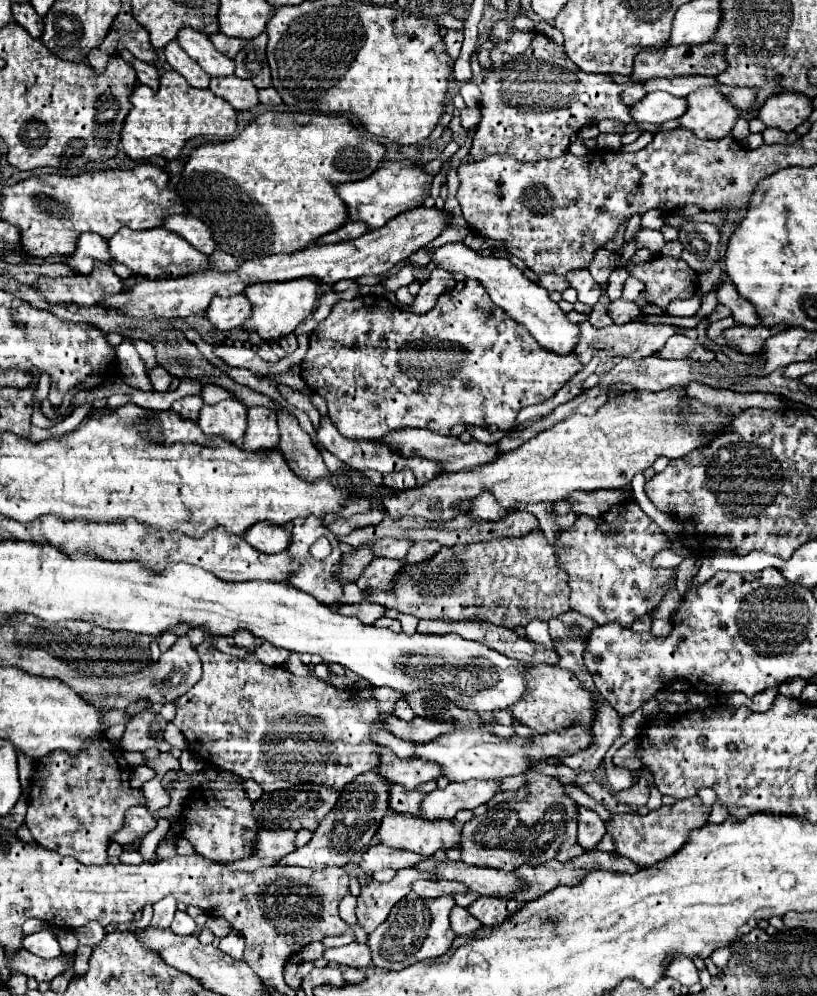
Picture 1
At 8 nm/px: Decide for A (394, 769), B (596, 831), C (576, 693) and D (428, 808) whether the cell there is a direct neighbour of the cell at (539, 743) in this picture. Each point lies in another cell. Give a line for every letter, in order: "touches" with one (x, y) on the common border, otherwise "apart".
A: touches (432, 761)
B: apart
C: touches (566, 727)
D: touches (476, 779)

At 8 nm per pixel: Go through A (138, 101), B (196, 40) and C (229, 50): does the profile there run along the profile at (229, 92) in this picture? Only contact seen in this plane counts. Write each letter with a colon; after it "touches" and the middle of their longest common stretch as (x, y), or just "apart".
A: touches (223, 99)
B: touches (222, 76)
C: apart

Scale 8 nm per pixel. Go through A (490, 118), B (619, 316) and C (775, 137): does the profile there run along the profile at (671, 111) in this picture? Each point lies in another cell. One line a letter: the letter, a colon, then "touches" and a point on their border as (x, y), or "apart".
A: touches (631, 113)
B: apart
C: apart

